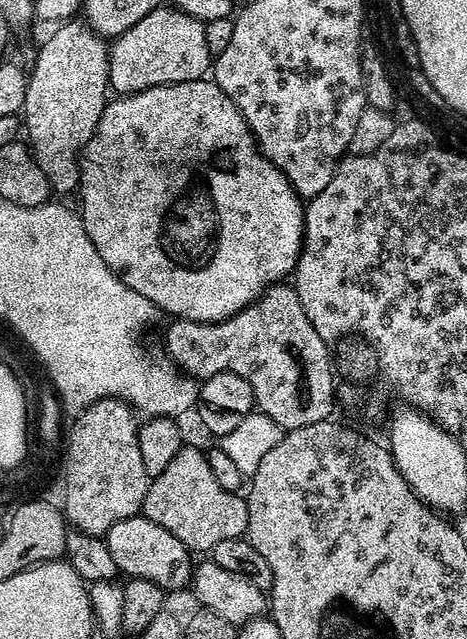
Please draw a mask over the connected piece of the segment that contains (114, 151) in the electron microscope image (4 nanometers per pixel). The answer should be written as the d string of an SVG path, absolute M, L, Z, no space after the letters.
M214 80L178 81L176 85L154 85L139 93L129 93L112 100L104 109L95 133L81 154L81 194L83 226L93 239L93 247L105 259L105 263L137 295L145 295L156 310L172 313L170 316L184 321L223 321L241 312L246 305L259 300L273 285L280 284L295 272L295 264L305 244L305 201L296 193L287 176L267 157L247 126L243 113L221 91Z

